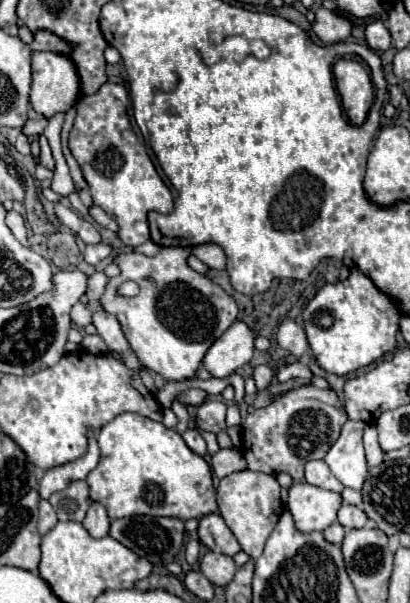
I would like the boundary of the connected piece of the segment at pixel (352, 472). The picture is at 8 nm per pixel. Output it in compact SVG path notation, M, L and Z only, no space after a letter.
M347 420L341 428L341 436L333 442L331 450L325 456L327 466L335 478L349 488L361 490L367 478L367 462L363 452L363 430L367 422Z

